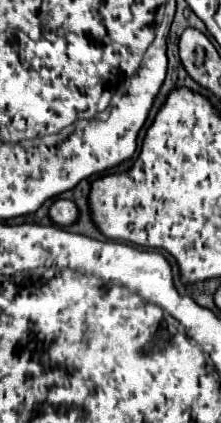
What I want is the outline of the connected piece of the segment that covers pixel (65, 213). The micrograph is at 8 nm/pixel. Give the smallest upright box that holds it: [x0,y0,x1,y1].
[51,200,79,226]

